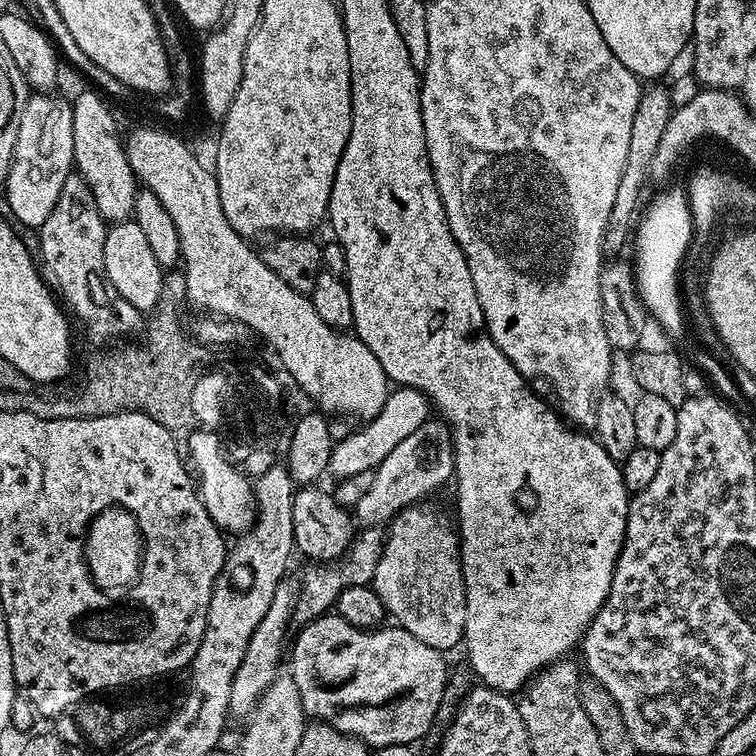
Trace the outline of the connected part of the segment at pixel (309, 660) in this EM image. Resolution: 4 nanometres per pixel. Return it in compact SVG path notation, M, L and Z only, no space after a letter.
M325 614L308 621L307 624L299 629L300 633L297 634L296 641L292 644L292 652L290 644L290 660L292 656L290 674L294 678L294 684L298 686L298 694L302 698L305 717L334 726L339 732L345 732L348 736L356 737L356 739L368 745L369 749L372 750L398 746L399 744L412 746L416 744L415 740L422 738L424 740L433 730L436 723L439 703L442 700L443 691L446 690L450 675L450 667L448 668L447 662L444 661L446 659L445 653L438 651L434 646L426 646L426 642L421 642L419 638L414 638L414 634L410 634L405 628L399 626L391 626L392 628L384 627L377 626L371 630L359 628L356 625L351 625L350 622L337 614Z

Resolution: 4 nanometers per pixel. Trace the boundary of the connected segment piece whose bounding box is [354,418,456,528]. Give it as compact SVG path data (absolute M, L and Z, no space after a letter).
M429 418L414 434L409 434L376 467L374 482L354 507L354 520L364 528L384 526L403 508L428 498L435 488L453 479L456 451L452 445L452 430L440 418Z

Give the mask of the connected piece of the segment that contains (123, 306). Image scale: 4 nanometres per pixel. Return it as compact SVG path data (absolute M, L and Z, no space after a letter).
M78 174L68 176L54 210L50 210L50 218L46 218L38 230L42 272L70 312L72 307L71 315L76 315L88 327L90 335L132 336L136 331L137 335L142 328L141 312L130 306L126 298L118 296L104 277L104 251L109 230L104 215L98 210L98 202L94 202L94 194L90 194L90 186L86 186Z

